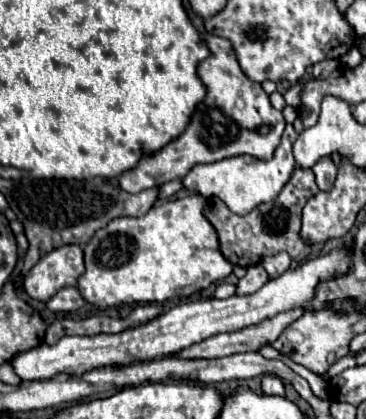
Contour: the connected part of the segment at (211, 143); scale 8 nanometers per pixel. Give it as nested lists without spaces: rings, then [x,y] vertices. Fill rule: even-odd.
[[[204,34],[202,38],[210,48],[210,56],[198,62],[198,78],[206,88],[206,96],[196,106],[188,126],[178,138],[154,154],[144,154],[132,170],[120,174],[120,188],[130,194],[152,186],[162,186],[174,178],[184,178],[184,174],[188,174],[188,170],[192,170],[196,164],[210,164],[240,154],[268,160],[280,144],[280,136],[286,126],[284,116],[280,110],[270,106],[268,94],[262,90],[262,86],[246,78],[238,66],[232,44],[212,34]]]

